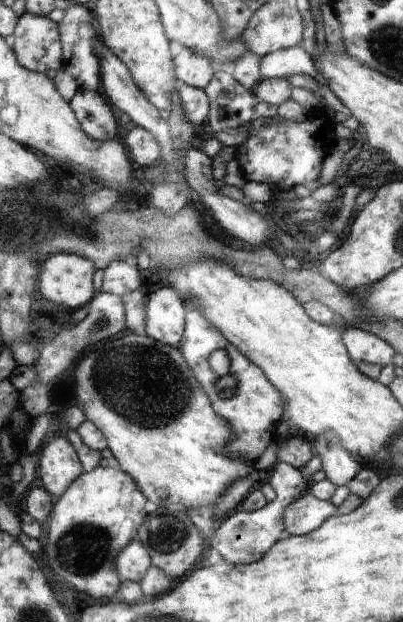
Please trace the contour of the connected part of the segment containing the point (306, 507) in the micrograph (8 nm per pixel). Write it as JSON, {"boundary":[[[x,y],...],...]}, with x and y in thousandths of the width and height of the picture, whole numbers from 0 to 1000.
{"boundary":[[[764,788],[712,815],[705,828],[707,859],[717,862],[772,859],[836,822],[836,814],[794,804]]]}

